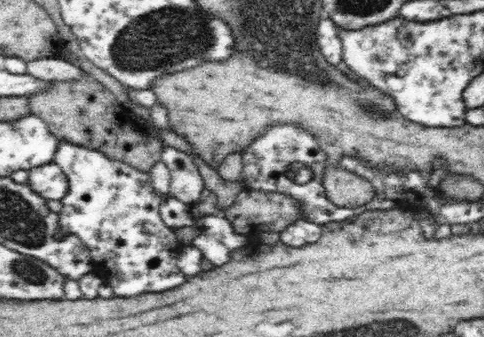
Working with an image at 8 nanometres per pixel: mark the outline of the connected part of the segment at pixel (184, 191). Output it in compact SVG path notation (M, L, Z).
M164 143L160 161L170 170L169 195L178 198L180 202L196 203L206 187L194 158Z

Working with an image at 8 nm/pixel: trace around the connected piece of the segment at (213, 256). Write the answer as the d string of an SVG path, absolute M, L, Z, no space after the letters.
M221 214L202 216L194 225L192 247L202 251L204 258L216 266L226 264L230 255L246 241Z

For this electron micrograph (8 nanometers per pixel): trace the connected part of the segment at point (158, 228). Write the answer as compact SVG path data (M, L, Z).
M60 141L58 151L54 156L55 164L68 179L68 193L60 200L62 212L58 213L60 220L59 234L77 236L91 252L94 262L102 264L106 271L103 283L112 286L116 296L132 298L146 292L164 292L176 288L186 282L186 276L178 270L177 256L174 251L179 244L174 233L175 228L164 225L159 209L162 194L158 193L148 172L141 172L125 162L107 158L98 150L77 146L66 141Z

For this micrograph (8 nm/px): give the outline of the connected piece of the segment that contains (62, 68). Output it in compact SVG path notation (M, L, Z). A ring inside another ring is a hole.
M59 57L26 61L26 72L43 81L70 82L82 78L85 72L70 61Z

